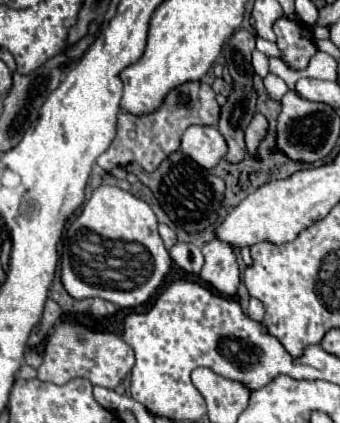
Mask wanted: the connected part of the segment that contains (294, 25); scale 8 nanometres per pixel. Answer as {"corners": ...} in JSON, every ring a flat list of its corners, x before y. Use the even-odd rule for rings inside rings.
{"corners":[[281,17,273,29,277,35,277,45,283,51,283,61,291,69,305,69,309,59,317,52,317,47,312,39,301,37,301,21]]}

